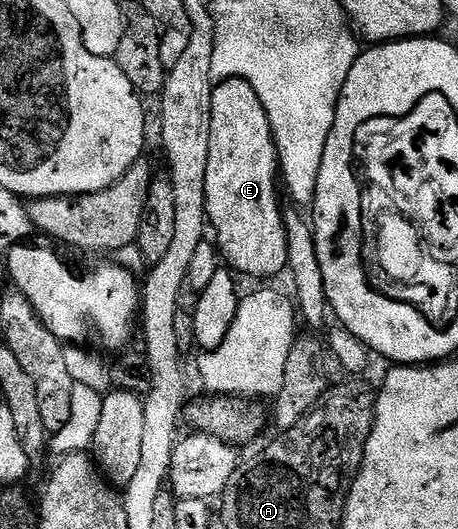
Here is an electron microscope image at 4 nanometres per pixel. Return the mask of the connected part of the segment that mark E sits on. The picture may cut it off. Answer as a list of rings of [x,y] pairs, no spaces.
[[[243,78],[217,83],[212,96],[212,136],[204,180],[206,216],[221,257],[225,261],[227,258],[239,275],[270,278],[287,269],[284,206],[278,203],[278,188],[280,192],[278,150],[260,96]]]

